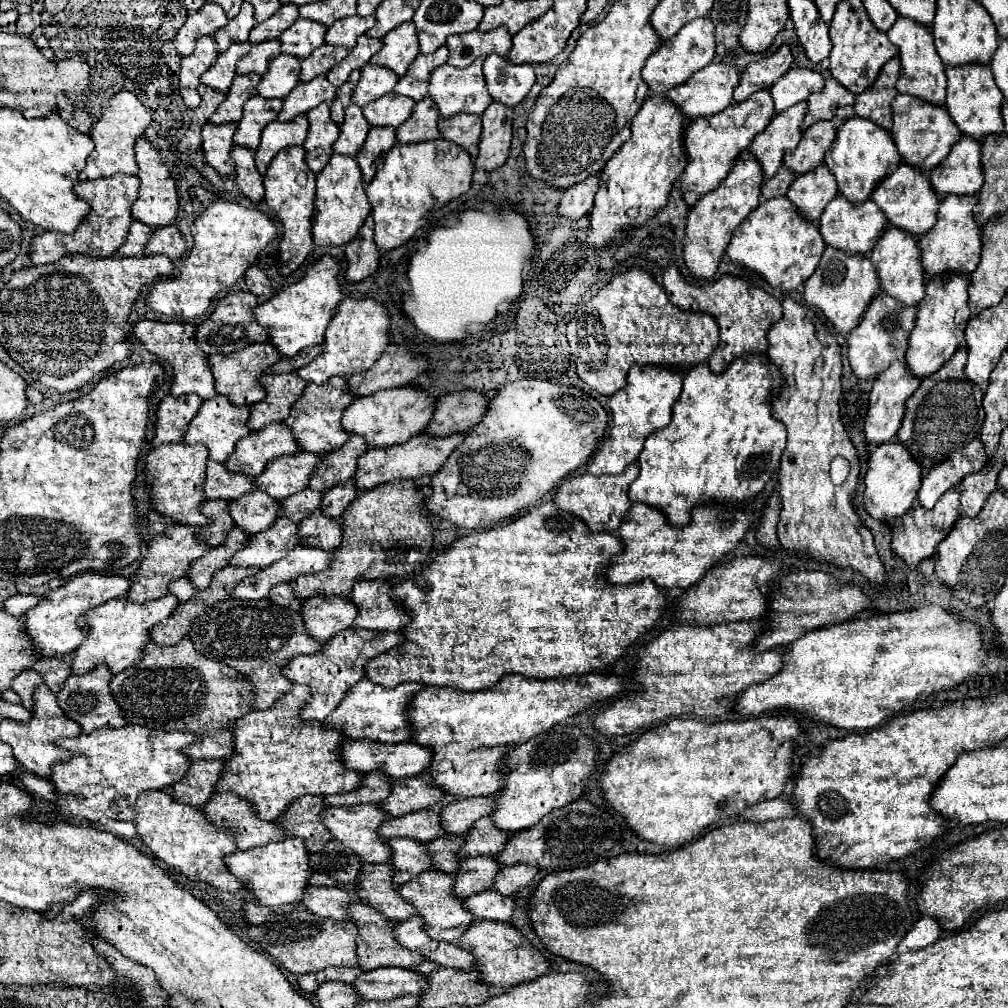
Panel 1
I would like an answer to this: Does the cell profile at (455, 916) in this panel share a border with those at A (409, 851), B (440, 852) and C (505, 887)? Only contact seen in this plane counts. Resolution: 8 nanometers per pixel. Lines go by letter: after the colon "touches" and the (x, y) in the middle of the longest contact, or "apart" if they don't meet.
A: touches (414, 875)
B: touches (442, 871)
C: apart

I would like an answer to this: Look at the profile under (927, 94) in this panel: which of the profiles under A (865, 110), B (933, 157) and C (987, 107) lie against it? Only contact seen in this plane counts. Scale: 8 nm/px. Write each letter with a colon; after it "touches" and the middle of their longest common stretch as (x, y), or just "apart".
A: touches (898, 74)
B: touches (921, 98)
C: touches (946, 86)

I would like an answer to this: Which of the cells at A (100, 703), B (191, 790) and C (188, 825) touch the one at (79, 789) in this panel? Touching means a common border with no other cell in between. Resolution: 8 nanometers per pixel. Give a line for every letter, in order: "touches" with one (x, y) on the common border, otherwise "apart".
A: touches (103, 727)
B: touches (181, 777)
C: touches (140, 794)

